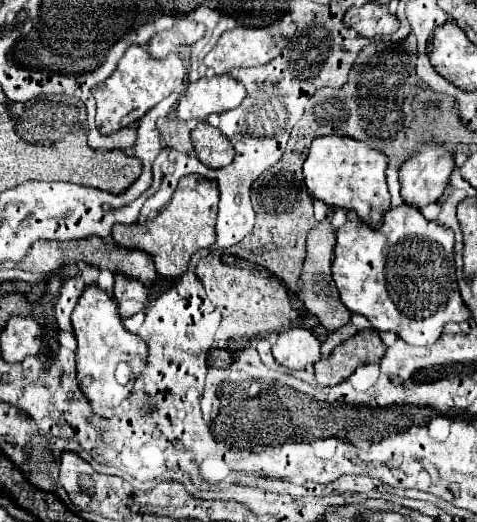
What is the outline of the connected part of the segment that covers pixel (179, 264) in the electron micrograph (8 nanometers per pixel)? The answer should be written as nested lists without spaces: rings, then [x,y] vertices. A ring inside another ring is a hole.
[[[188,174],[180,180],[178,192],[166,210],[160,210],[156,218],[146,220],[144,224],[116,224],[112,228],[112,238],[118,246],[146,250],[154,256],[158,274],[166,278],[178,278],[186,272],[190,256],[200,248],[214,244],[214,226],[216,226],[216,206],[218,206],[218,184],[200,174]]]

